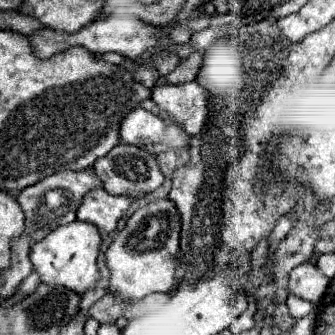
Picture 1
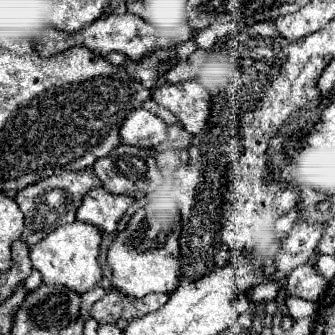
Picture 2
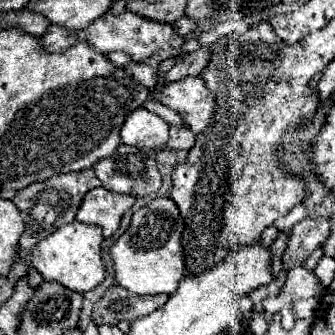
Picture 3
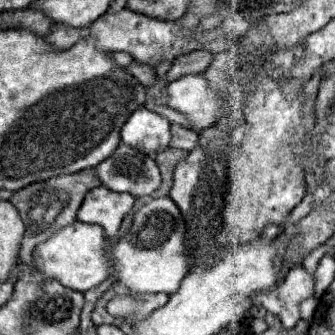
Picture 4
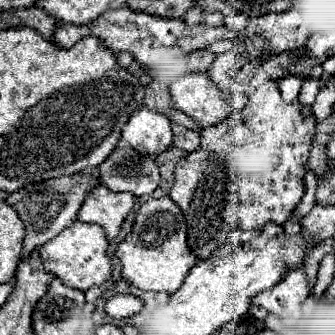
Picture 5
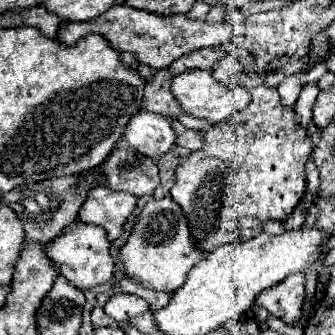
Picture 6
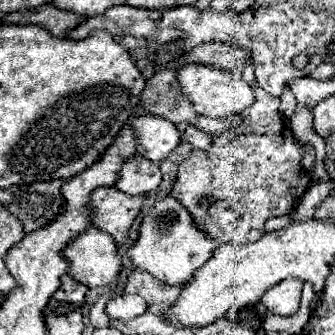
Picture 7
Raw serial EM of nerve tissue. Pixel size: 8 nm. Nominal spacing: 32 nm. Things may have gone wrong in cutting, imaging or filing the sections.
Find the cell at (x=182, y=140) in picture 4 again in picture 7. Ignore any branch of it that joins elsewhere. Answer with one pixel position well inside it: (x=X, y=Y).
(x=191, y=134)

